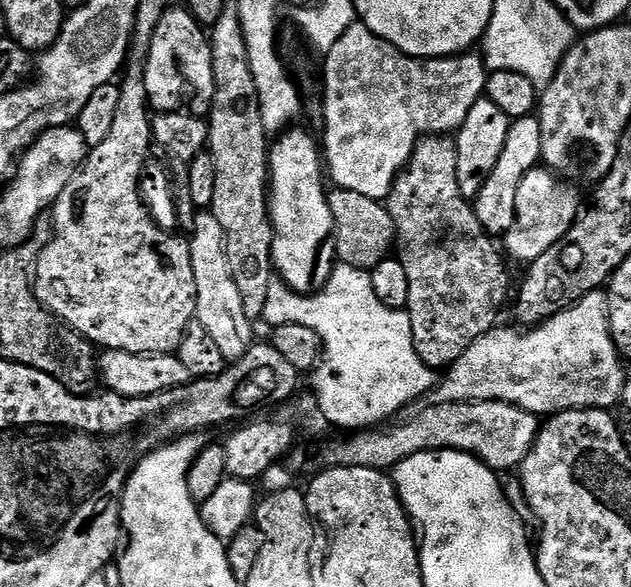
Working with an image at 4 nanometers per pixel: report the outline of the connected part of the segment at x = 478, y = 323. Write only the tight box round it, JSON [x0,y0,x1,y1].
[386,135,508,369]

